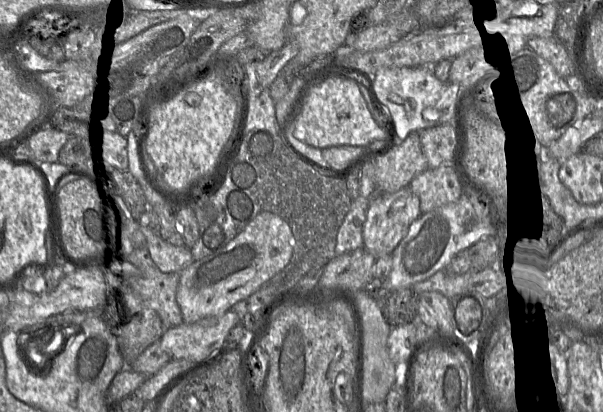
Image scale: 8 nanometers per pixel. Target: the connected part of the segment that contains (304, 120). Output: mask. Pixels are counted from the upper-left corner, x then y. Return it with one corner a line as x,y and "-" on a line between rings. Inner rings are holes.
342,77
328,78
309,89
292,132
298,140
319,149
344,145
372,148
391,138
367,91
354,80

